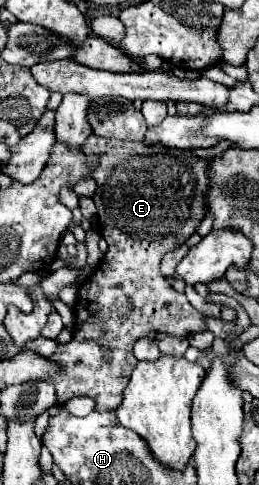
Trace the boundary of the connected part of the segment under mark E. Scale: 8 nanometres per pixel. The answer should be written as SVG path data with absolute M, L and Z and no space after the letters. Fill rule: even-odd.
M91 135L83 145L87 145L85 153L87 153L91 159L93 159L95 155L99 157L99 161L95 161L95 165L91 165L91 167L93 167L93 179L97 181L97 193L95 193L93 201L95 201L95 205L97 205L97 213L99 213L99 221L101 221L101 235L103 235L103 239L107 241L109 249L107 249L103 261L101 261L103 265L99 263L97 269L95 269L95 273L93 273L91 277L87 277L87 279L83 281L81 289L79 289L77 305L75 305L75 309L73 309L73 311L75 311L75 317L77 317L75 331L73 331L73 339L71 339L69 343L65 343L65 345L59 345L57 351L51 355L51 361L63 365L63 371L53 379L53 385L55 385L55 389L57 389L57 399L59 399L59 403L65 403L67 399L71 399L71 397L75 397L75 395L89 395L89 397L95 399L97 411L105 411L105 409L115 409L115 407L119 407L119 401L123 399L123 389L125 389L125 385L129 383L131 371L133 371L135 365L137 365L137 359L135 359L135 355L133 355L133 343L135 343L139 337L145 337L151 329L155 329L157 333L169 333L169 335L175 335L175 337L187 337L187 335L191 335L191 333L205 333L205 331L207 331L207 317L201 315L197 309L191 307L191 303L187 301L185 293L179 293L179 291L175 291L175 289L169 285L167 277L163 277L163 273L161 273L159 267L161 267L163 255L169 253L169 251L173 251L173 249L177 249L179 245L183 245L183 243L197 231L201 219L207 215L205 193L207 193L207 183L211 183L211 179L209 179L209 159L197 157L197 155L193 155L191 151L171 149L171 147L167 147L167 145L161 145L161 143L147 145L147 143L131 143L131 141L105 139L105 137L95 137L95 135ZM105 347L109 347L109 349L113 351L109 361L103 361L103 349L105 349Z

